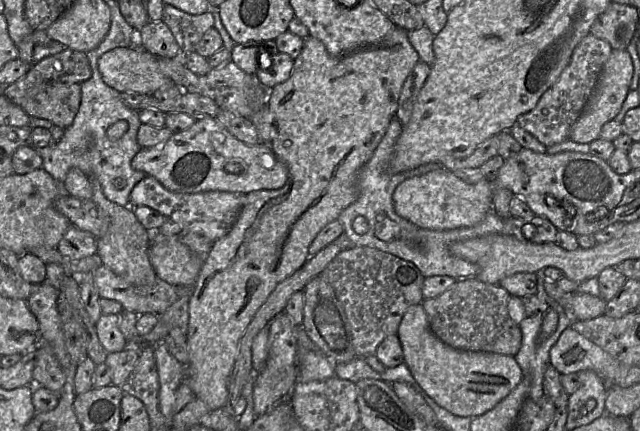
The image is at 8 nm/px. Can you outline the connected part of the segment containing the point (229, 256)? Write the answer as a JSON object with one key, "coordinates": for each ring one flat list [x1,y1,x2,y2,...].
{"coordinates":[[396,25,381,43,357,49,340,57,331,56,321,40,310,36,304,39,304,46,300,55,294,60,293,72,290,78,276,85,268,92,268,106,273,113,277,131,276,137,270,142,270,148,277,158,287,166,288,180,286,184,279,189,258,190,245,194,245,203,232,229,227,235,213,242,202,265,196,283,192,288,189,300,189,322,187,332,189,362,185,366,183,381,186,382,194,394,207,405,210,411,222,408,228,402,229,382,238,356,240,341,257,310,264,304,280,282,299,270,309,259,309,246,319,231,328,223,336,220,341,211,358,198,358,173,362,166,372,157,375,149,385,135,391,120,395,118,402,86,415,65,419,62,419,54,408,39,408,31]]}

